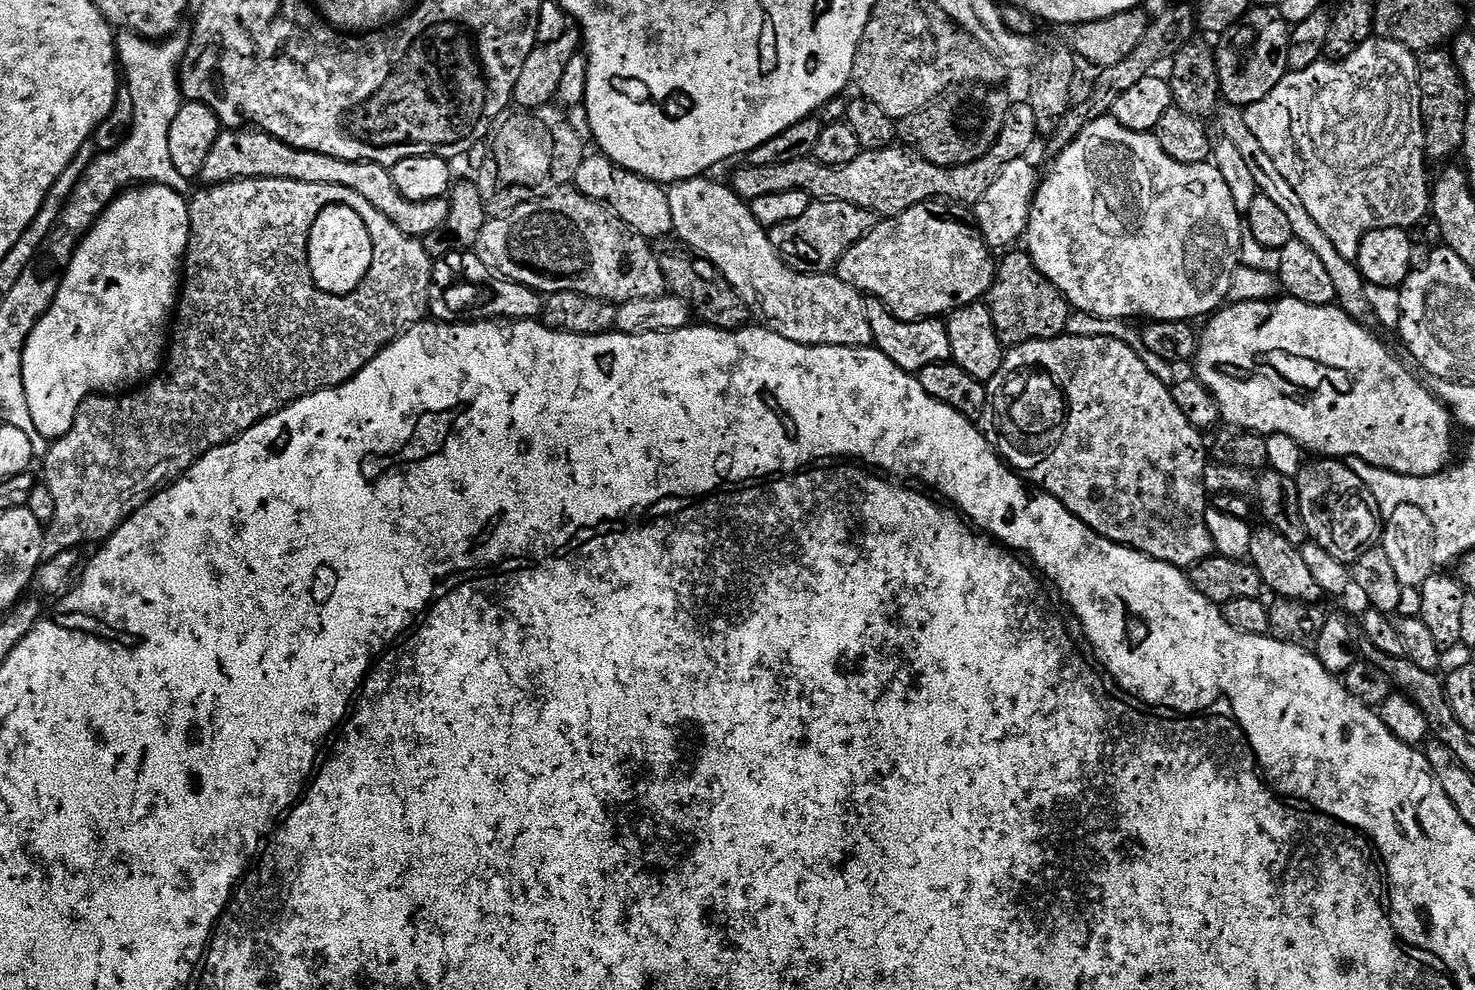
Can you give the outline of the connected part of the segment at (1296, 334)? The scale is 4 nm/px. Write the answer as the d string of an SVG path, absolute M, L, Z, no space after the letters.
M1277 298L1273 301L1229 303L1221 307L1207 321L1208 324L1199 333L1199 348L1194 357L1195 375L1218 398L1220 414L1225 425L1243 428L1245 432L1261 434L1286 434L1298 442L1305 453L1315 454L1320 458L1362 458L1362 462L1370 462L1379 468L1391 472L1404 473L1407 476L1433 476L1442 472L1453 463L1452 460L1452 428L1454 421L1447 408L1430 394L1430 390L1422 383L1421 377L1415 376L1374 333L1361 321L1350 318L1338 306L1310 306L1306 302L1298 302L1291 298Z

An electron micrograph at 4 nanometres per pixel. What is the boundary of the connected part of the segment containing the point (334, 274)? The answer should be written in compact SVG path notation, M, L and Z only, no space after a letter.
M328 206L322 210L310 232L308 261L311 277L320 290L335 297L349 296L368 276L373 261L372 235L367 220L356 208L348 206Z

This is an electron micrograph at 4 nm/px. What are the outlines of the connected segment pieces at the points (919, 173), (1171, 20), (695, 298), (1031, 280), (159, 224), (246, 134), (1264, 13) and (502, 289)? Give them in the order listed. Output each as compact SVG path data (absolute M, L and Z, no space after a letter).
M1016 102L1006 114L1002 134L996 139L992 149L982 158L978 158L978 162L970 162L967 166L943 168L924 160L907 147L893 146L877 152L861 151L860 156L854 158L854 162L841 168L820 164L814 158L791 160L770 166L748 164L733 174L730 187L745 202L762 198L765 194L805 192L813 201L850 202L859 208L869 208L880 218L897 216L914 206L927 204L937 198L944 202L974 206L980 201L982 194L986 194L986 190L994 186L994 178L1002 174L1006 165L1029 155L1028 151L1036 144L1036 136L1038 137L1038 129L1034 110L1026 102Z
M1180 4L1164 11L1157 17L1154 16L1149 23L1145 37L1138 42L1133 53L1128 54L1117 65L1101 69L1093 79L1090 98L1069 108L1066 115L1055 125L1046 146L1048 157L1060 156L1066 146L1070 146L1070 143L1074 142L1074 139L1078 138L1078 135L1082 134L1082 131L1086 130L1091 122L1096 122L1098 118L1109 115L1119 95L1126 94L1135 83L1151 75L1157 69L1155 67L1158 64L1163 61L1165 63L1175 57L1178 50L1195 37L1193 34L1196 34L1197 28L1195 9L1190 4L1189 6Z
M665 238L655 245L658 266L662 266L665 285L671 295L680 297L693 313L701 316L710 328L725 328L734 332L749 323L750 309L742 294L730 286L730 282L704 256L697 256L685 245L672 238Z
M1012 250L1003 261L999 261L996 277L986 297L990 318L994 318L994 330L1006 346L1025 344L1031 340L1049 340L1063 336L1068 330L1068 320L1073 309L1068 299L1052 285L1034 266L1032 257L1027 251Z
M146 184L143 186L133 186L126 192L121 192L116 197L114 203L107 210L104 211L98 218L98 222L92 229L89 230L85 236L82 237L80 245L76 247L76 253L74 258L70 262L70 266L66 270L66 274L62 278L62 286L58 286L58 294L54 298L54 302L50 306L50 310L46 310L46 314L42 314L42 318L38 322L38 326L34 326L34 330L30 334L30 338L26 342L26 350L24 351L24 361L22 362L22 378L24 379L24 385L26 386L26 406L30 406L30 418L34 418L34 426L38 429L38 434L44 436L45 441L51 442L53 440L60 439L61 436L67 434L69 430L74 426L74 418L78 414L80 404L82 401L93 394L112 394L117 390L132 390L137 386L143 385L145 382L153 379L159 373L162 365L166 360L166 349L170 344L170 329L174 323L174 313L176 305L178 303L178 297L180 289L182 287L182 265L184 263L184 255L188 253L188 239L190 238L190 214L188 213L189 201L185 199L181 193L170 190L164 184Z
M247 127L235 130L221 131L214 142L210 154L206 154L206 162L202 166L199 179L205 185L225 184L231 180L293 180L294 182L310 182L322 186L346 186L346 190L354 190L374 210L386 214L402 234L417 238L431 238L434 230L444 226L447 215L450 214L448 196L440 196L436 200L414 202L406 198L394 186L391 171L385 165L366 162L365 160L343 160L330 158L326 154L298 150L278 138L259 130L249 130Z
M1249 7L1248 13L1215 45L1216 65L1220 79L1220 95L1225 101L1237 104L1240 110L1254 102L1262 102L1278 82L1287 76L1290 26L1282 18L1279 8Z
M452 250L432 266L432 281L428 291L431 319L446 324L490 320L515 322L535 320L543 313L545 297L525 284L505 280L487 268L472 250Z

